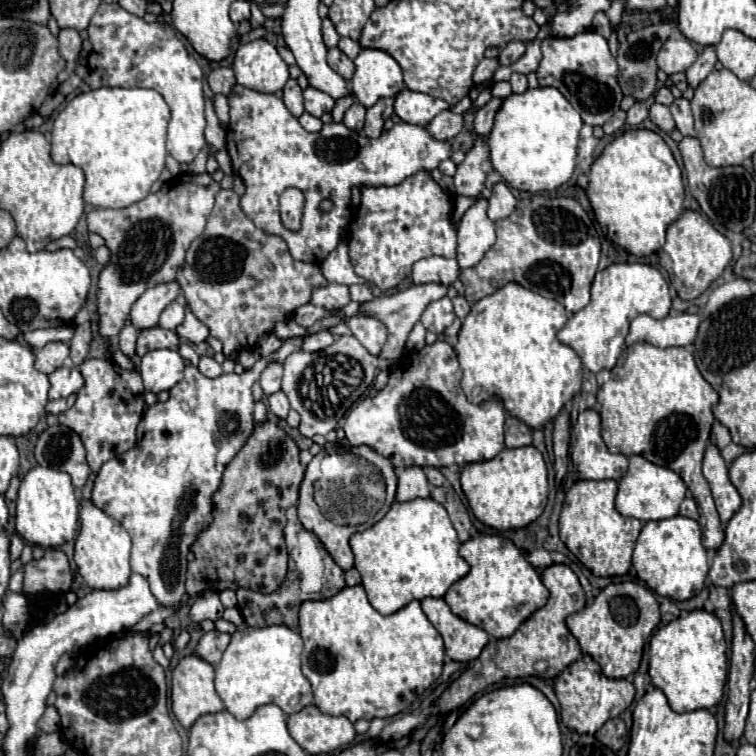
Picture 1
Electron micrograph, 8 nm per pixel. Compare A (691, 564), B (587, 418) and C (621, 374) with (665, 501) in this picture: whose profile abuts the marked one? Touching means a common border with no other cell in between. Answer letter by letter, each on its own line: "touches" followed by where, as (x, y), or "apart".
A: touches (661, 518)
B: touches (626, 471)
C: touches (663, 466)

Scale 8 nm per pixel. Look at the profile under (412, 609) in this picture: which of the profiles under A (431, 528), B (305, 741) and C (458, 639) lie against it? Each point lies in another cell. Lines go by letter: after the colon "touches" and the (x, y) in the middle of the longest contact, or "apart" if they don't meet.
A: touches (380, 612)
B: touches (333, 714)
C: touches (434, 628)

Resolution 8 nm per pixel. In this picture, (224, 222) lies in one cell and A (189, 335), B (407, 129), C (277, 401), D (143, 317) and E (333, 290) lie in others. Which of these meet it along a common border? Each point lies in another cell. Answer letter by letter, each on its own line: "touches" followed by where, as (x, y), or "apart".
A: touches (199, 319)
B: touches (275, 235)
C: apart
D: touches (179, 285)
E: touches (316, 289)

